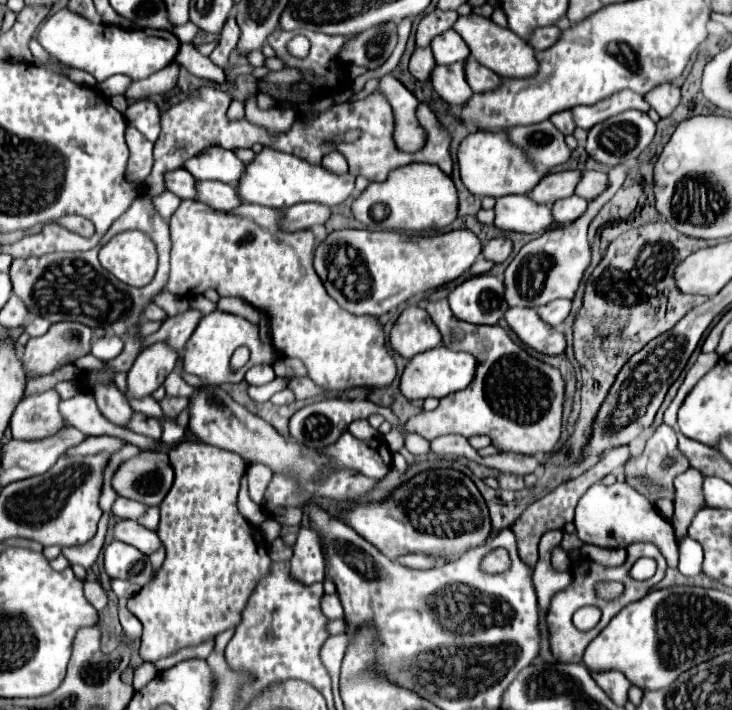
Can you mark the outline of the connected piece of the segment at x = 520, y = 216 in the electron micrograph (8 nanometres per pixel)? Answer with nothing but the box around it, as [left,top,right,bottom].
[494,196,554,234]

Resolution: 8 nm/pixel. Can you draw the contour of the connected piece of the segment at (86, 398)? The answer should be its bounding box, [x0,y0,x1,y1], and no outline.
[60,390,158,450]

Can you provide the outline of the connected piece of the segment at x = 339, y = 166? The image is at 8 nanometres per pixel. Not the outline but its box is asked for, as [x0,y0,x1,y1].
[320,152,348,174]

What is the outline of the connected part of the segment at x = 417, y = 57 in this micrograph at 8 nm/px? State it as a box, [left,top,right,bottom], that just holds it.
[408,46,436,82]

